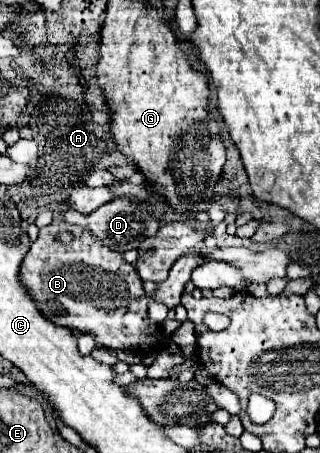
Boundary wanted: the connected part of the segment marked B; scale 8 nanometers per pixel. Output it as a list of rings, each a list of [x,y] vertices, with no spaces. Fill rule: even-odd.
[[[55,210],[53,214],[55,214],[53,224],[39,230],[39,238],[31,244],[29,252],[25,254],[19,274],[19,278],[23,278],[23,286],[31,290],[31,298],[35,298],[39,312],[49,322],[55,322],[55,326],[67,326],[71,332],[93,334],[99,344],[115,350],[133,350],[135,354],[141,356],[163,350],[169,338],[147,316],[147,296],[139,280],[139,274],[135,272],[135,266],[127,264],[119,252],[113,252],[105,248],[101,242],[97,242],[87,230],[73,224],[63,224],[61,222],[63,212]],[[63,230],[73,234],[73,240],[69,244],[63,244],[59,240],[59,232]]]

